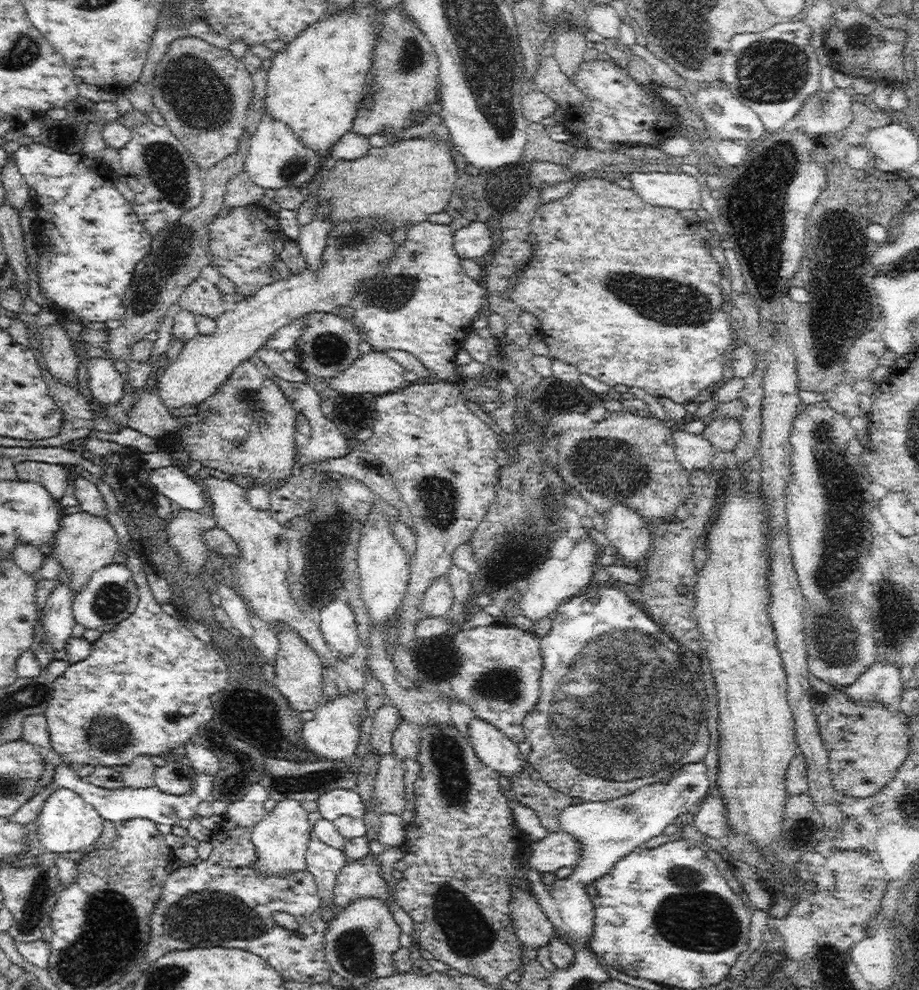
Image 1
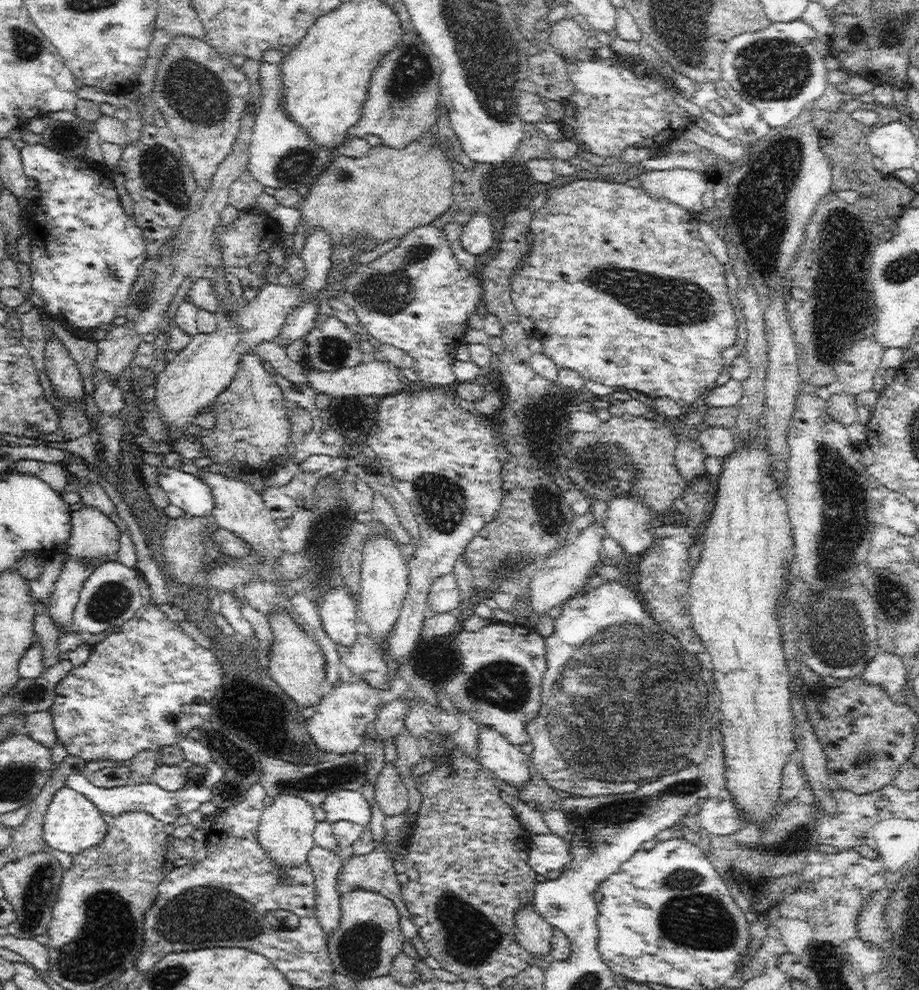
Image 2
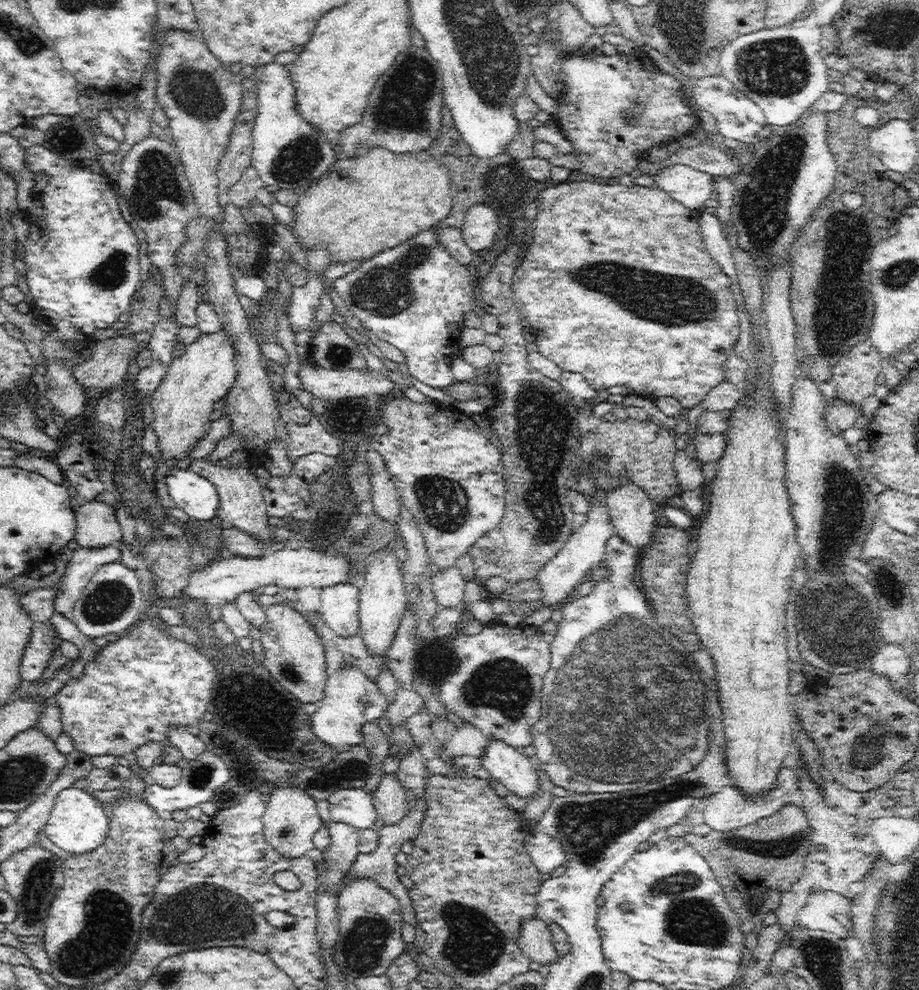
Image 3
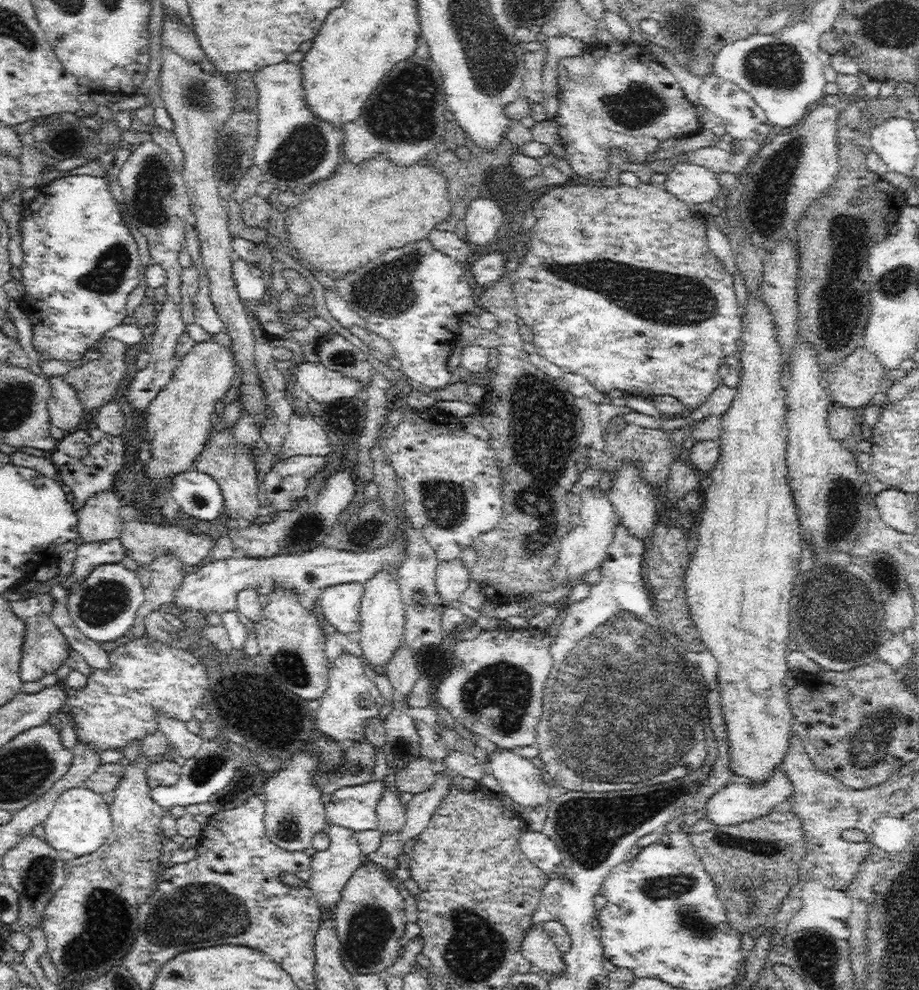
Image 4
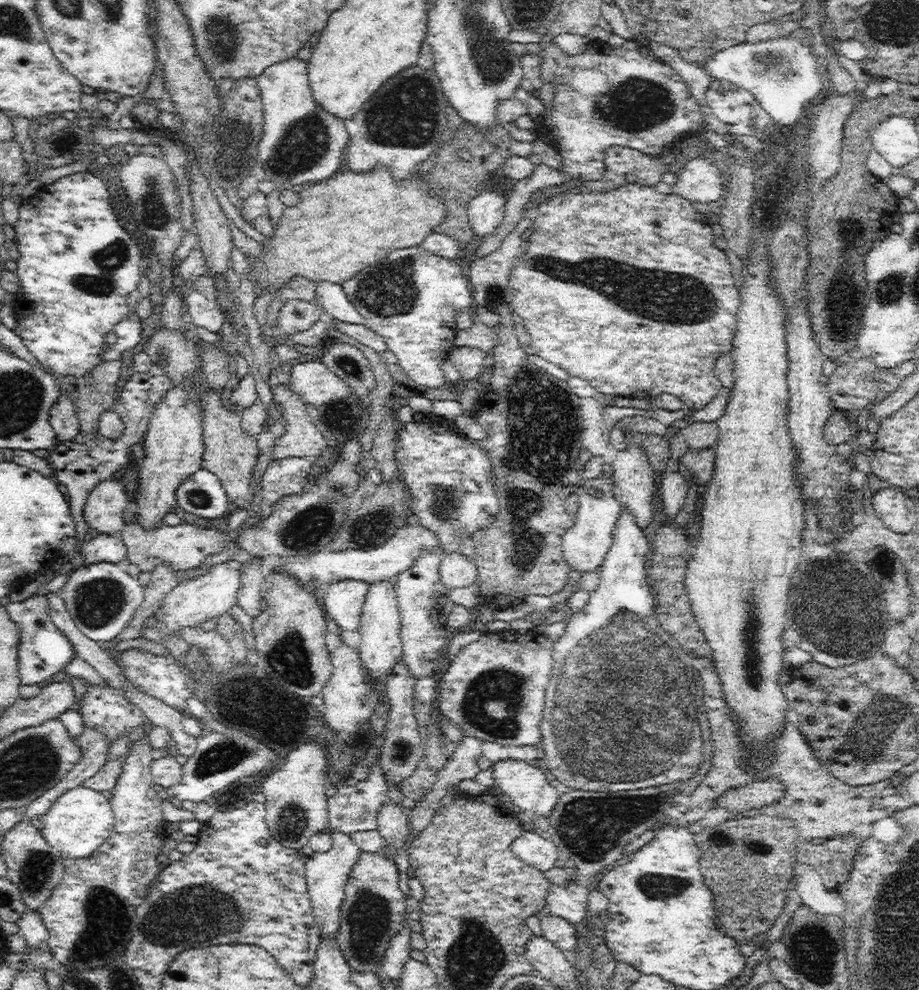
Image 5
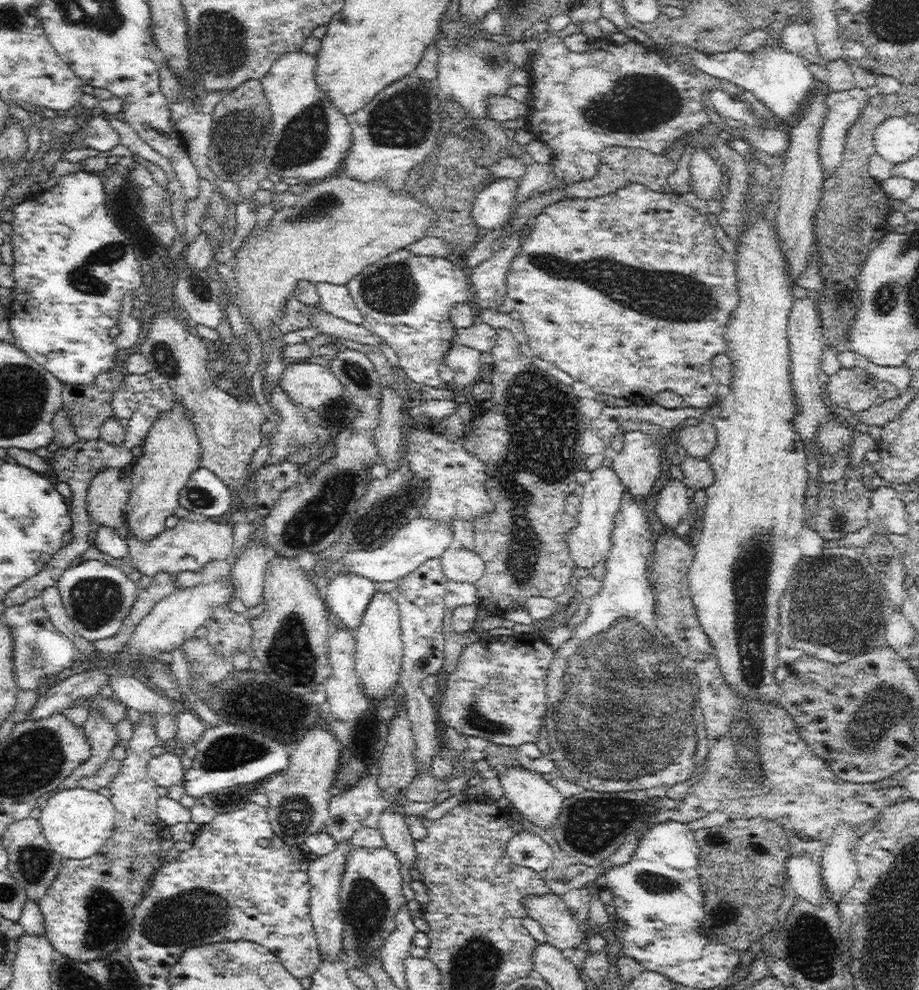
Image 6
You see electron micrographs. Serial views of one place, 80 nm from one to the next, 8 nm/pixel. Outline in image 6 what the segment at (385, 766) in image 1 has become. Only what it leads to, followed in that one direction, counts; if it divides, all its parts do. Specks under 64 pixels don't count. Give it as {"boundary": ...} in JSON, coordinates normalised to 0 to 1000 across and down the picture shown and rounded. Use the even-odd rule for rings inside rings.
{"boundary":[[[418,818],[413,822],[411,838],[416,841],[419,855],[445,879],[450,878],[453,858],[450,845],[441,831],[440,822]]]}

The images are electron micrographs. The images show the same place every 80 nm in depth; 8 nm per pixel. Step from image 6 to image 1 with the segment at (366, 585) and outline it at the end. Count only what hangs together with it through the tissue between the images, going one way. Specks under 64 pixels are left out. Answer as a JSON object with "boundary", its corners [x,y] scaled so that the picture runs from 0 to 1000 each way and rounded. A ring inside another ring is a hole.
{"boundary":[[[374,603],[359,608],[348,619],[348,636],[359,654],[366,655],[370,663],[385,663],[391,654],[388,629],[385,618]]]}

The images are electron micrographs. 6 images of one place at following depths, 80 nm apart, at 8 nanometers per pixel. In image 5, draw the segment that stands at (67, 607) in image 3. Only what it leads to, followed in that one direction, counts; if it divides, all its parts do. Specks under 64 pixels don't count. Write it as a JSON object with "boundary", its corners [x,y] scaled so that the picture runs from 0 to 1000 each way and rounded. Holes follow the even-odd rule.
{"boundary":[[[107,539],[89,552],[87,562],[91,563],[90,571],[113,567],[127,569],[138,564],[138,553],[127,539]]]}

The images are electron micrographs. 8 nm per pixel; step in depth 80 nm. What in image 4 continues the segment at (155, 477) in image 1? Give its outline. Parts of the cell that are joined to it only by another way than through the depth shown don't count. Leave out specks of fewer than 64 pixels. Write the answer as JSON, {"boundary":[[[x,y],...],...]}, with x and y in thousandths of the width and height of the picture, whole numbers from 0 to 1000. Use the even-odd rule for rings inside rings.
{"boundary":[[[212,473],[188,482],[185,500],[196,510],[198,518],[220,526],[235,525],[244,517],[239,491],[231,481]]]}

